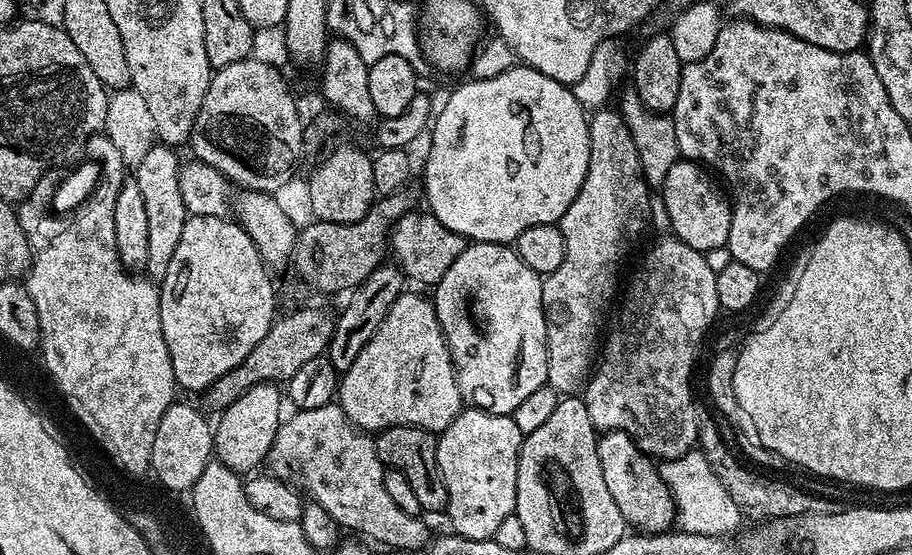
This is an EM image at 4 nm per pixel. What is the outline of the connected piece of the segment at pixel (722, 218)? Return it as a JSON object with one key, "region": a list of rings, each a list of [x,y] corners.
{"region":[[[681,158],[670,166],[662,185],[666,214],[670,214],[671,235],[705,254],[727,245],[732,225],[732,204],[725,189],[719,183],[716,185],[711,175],[713,173],[703,163]]]}

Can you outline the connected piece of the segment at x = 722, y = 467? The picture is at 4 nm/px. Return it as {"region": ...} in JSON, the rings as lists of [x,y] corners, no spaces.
{"region":[[[698,404],[695,408],[695,421],[697,423],[697,445],[704,457],[710,463],[710,468],[714,470],[715,476],[726,492],[733,499],[734,504],[738,506],[741,515],[748,521],[752,522],[771,522],[780,520],[782,517],[798,517],[804,515],[820,515],[822,513],[840,513],[843,503],[826,498],[818,498],[810,494],[806,494],[798,487],[768,478],[766,474],[757,472],[756,474],[749,465],[742,465],[741,462],[734,456],[735,451],[724,442],[724,438],[718,428],[719,421],[714,420],[715,415],[709,407],[704,408],[704,405]]]}

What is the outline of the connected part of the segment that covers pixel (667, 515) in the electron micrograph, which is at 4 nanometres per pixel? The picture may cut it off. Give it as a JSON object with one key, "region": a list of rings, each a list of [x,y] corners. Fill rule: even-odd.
{"region":[[[605,432],[596,441],[598,458],[602,462],[602,478],[614,497],[618,510],[622,510],[625,525],[644,534],[667,532],[676,519],[674,498],[662,482],[660,470],[649,453],[643,452],[625,432]]]}

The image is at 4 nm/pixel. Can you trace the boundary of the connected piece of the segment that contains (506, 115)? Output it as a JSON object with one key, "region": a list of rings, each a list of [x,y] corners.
{"region":[[[517,66],[506,70],[506,74],[498,74],[498,78],[485,80],[469,79],[469,84],[460,84],[448,96],[444,109],[437,111],[434,123],[430,128],[432,141],[428,144],[428,157],[424,160],[424,196],[428,199],[427,211],[431,212],[446,230],[454,230],[454,234],[464,237],[468,242],[481,244],[511,245],[522,234],[522,230],[530,230],[530,226],[555,224],[562,214],[570,210],[570,202],[578,198],[582,190],[582,182],[586,178],[586,170],[590,166],[590,130],[588,129],[589,113],[578,102],[573,89],[562,82],[554,82],[554,78],[546,78],[538,70],[527,66]]]}

